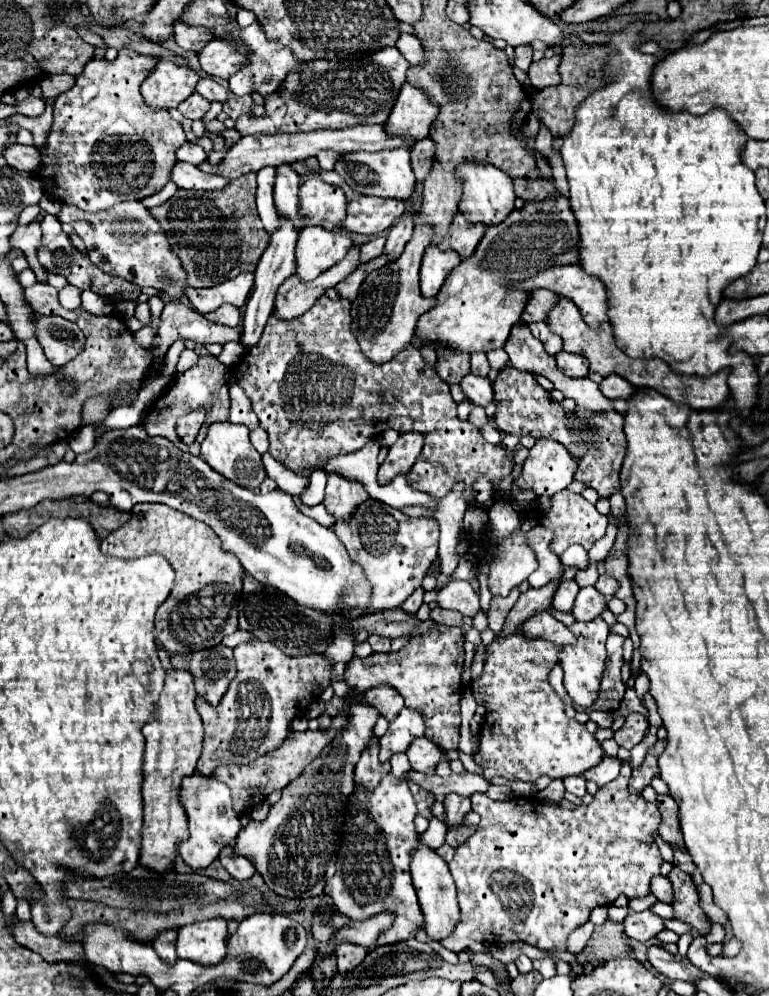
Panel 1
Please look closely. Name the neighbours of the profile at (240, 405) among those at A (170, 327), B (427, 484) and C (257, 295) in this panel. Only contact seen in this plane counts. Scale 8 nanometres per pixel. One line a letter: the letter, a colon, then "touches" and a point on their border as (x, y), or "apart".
A: apart
B: touches (249, 399)
C: apart

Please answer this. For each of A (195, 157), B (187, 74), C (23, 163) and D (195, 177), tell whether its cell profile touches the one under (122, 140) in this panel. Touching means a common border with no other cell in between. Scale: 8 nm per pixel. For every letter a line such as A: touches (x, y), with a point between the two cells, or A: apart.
A: touches (176, 149)
B: touches (143, 96)
C: touches (40, 158)
D: touches (171, 170)

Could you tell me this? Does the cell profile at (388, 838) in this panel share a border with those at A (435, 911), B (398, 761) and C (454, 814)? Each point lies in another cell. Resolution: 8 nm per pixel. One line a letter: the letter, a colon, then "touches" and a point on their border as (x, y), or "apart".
A: touches (413, 884)
B: touches (395, 774)
C: apart

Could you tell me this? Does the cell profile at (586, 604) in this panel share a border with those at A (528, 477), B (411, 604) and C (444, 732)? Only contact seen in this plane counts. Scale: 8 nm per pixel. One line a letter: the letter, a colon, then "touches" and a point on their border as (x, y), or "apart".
A: apart
B: apart
C: apart

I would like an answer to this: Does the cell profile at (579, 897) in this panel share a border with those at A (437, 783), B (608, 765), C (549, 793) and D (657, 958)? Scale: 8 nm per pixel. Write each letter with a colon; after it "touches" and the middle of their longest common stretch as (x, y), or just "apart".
A: touches (478, 792)
B: touches (615, 778)
C: touches (546, 802)
D: apart

